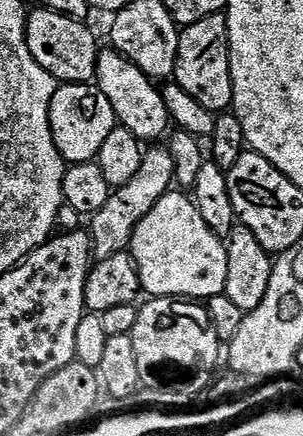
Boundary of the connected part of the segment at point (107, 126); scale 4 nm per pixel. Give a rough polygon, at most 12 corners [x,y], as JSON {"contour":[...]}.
{"contour":[[59,84],[50,126],[63,161],[94,161],[116,128],[97,84]]}

